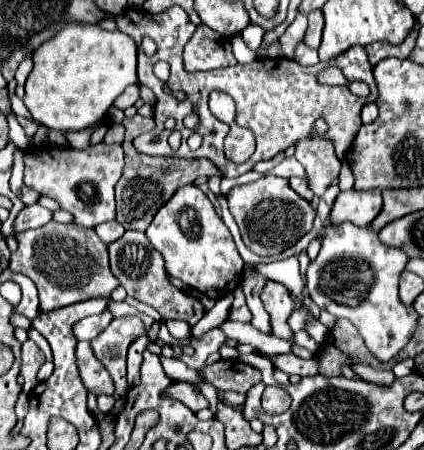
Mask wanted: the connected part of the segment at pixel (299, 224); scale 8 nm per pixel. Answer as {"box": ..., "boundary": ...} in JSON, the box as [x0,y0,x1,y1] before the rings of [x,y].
{"box":[226,175,316,257],"boundary":[[[264,175],[254,183],[238,185],[230,189],[226,199],[228,199],[230,213],[234,215],[240,227],[242,241],[250,251],[264,257],[278,255],[284,249],[292,247],[300,237],[304,237],[312,229],[312,221],[316,215],[310,203],[290,189],[286,179],[274,175]]]}

